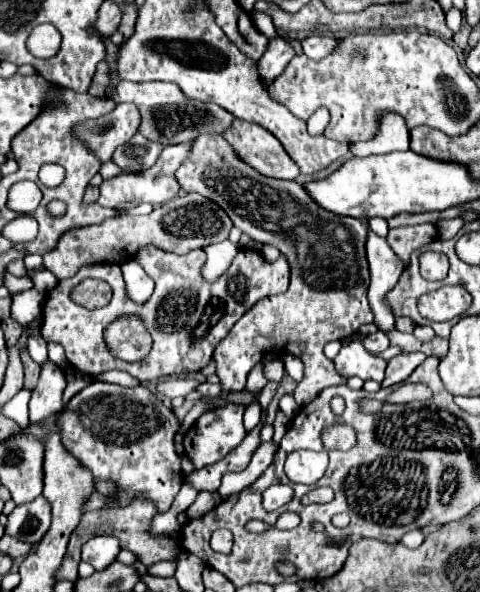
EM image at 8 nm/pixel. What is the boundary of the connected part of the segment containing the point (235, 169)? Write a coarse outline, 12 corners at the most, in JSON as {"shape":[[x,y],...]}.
{"shape":[[219,134],[175,176],[291,262],[215,348],[223,390],[291,352],[299,404],[347,384],[323,346],[373,322],[365,224],[257,174]]}

